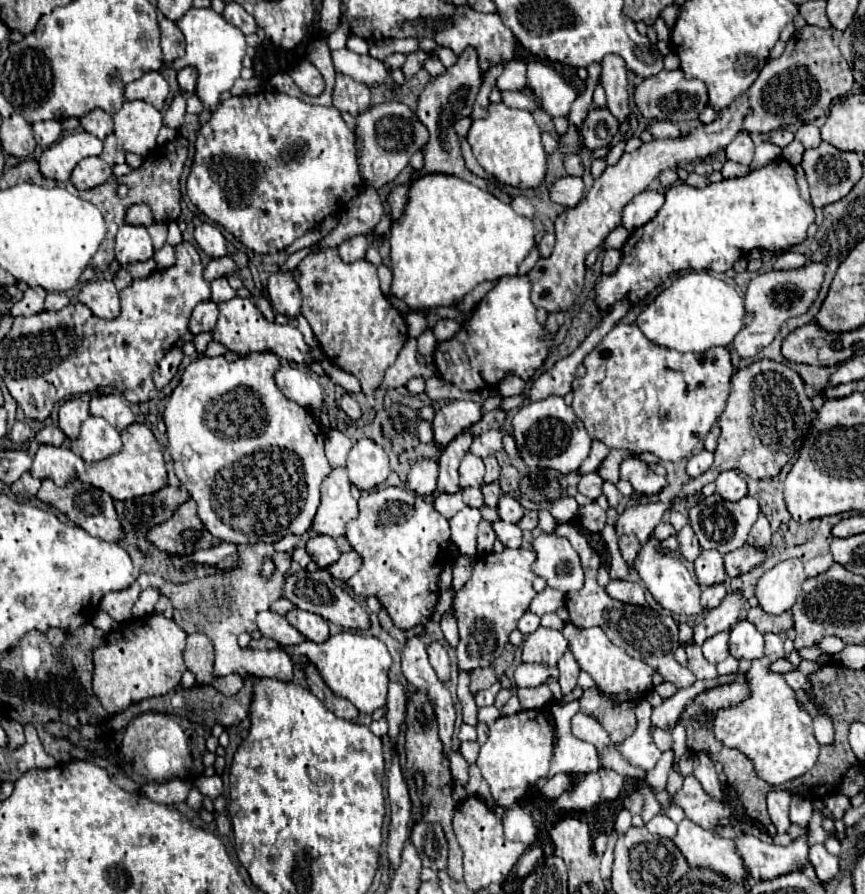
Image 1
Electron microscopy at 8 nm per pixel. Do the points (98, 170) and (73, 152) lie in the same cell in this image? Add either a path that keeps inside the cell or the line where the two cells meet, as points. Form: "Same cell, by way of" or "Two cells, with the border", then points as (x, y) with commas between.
Two cells, with the border (69, 182), (72, 171), (75, 169), (75, 166), (81, 160), (83, 160), (83, 158), (99, 157)

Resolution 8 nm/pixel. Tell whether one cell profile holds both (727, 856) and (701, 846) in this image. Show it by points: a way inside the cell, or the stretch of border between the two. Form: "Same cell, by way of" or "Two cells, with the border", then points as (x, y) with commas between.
Same cell, by way of (713, 850)

